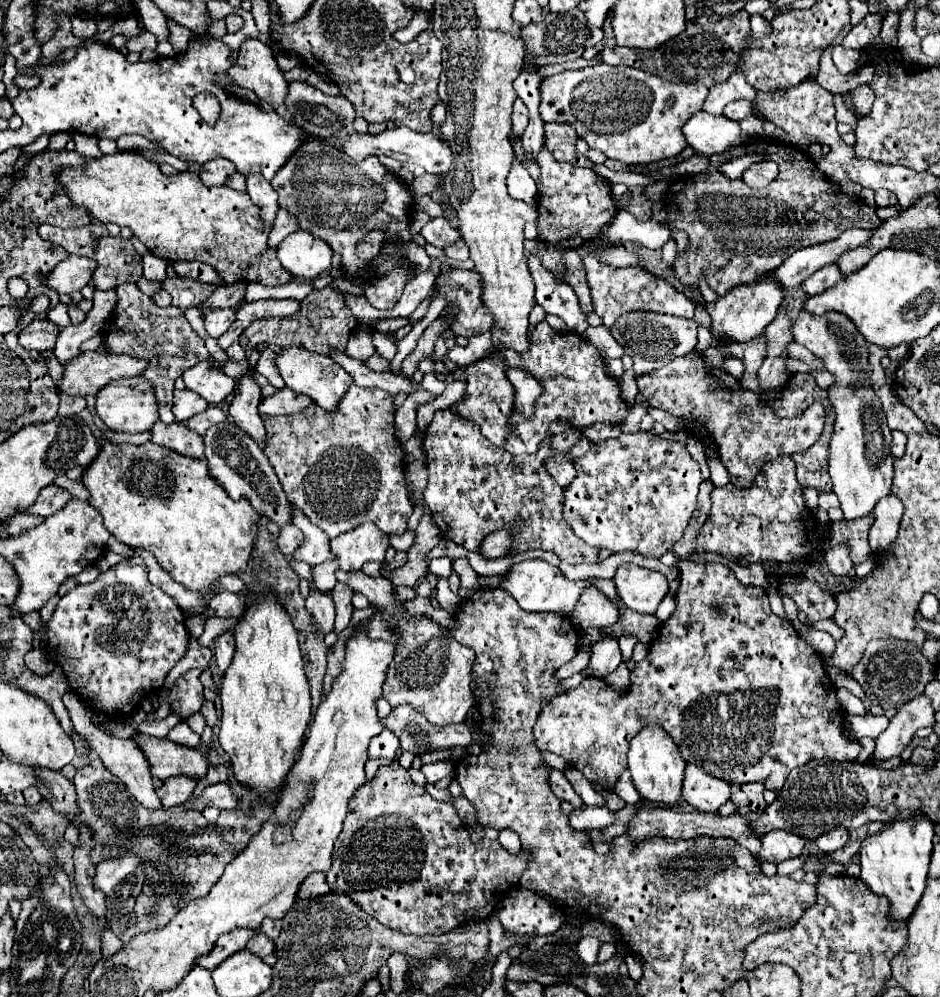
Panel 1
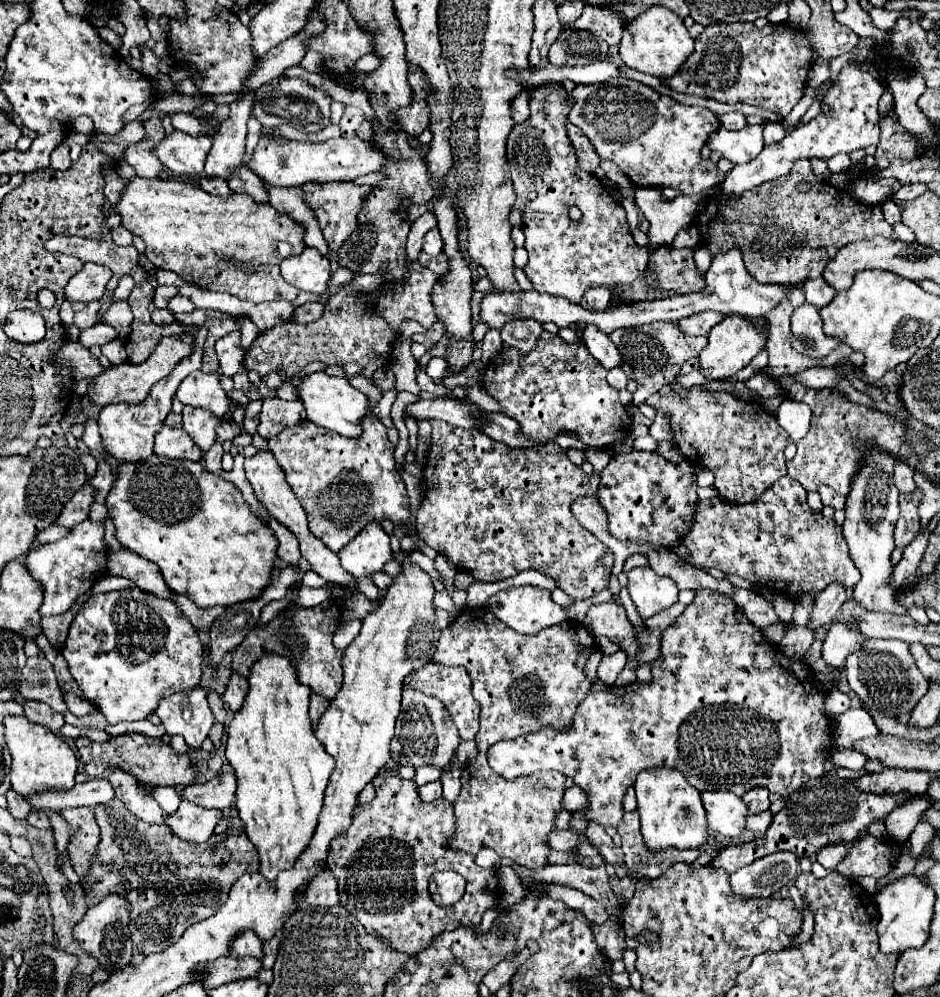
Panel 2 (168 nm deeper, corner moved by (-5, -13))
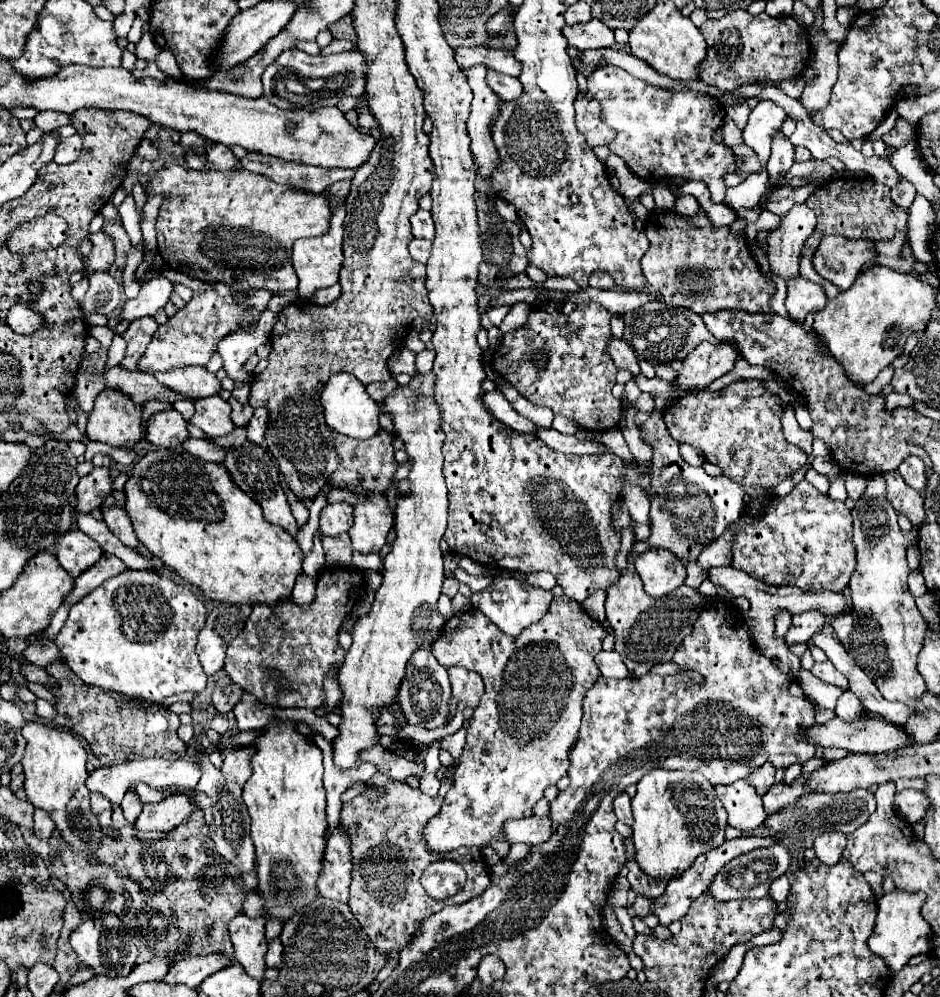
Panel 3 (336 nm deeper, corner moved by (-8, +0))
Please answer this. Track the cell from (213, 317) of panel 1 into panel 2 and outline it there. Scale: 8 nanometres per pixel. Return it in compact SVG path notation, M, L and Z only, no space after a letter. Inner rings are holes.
M233 331L221 337L215 343L215 351L217 351L221 373L233 377L239 371L241 361L245 359L245 351L241 351L241 333Z

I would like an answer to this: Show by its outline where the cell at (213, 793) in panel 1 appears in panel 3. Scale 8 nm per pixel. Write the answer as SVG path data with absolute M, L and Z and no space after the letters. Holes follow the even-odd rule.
M172 794L162 802L144 804L144 810L136 820L136 830L170 832L182 820L190 818L194 810L196 806L188 794Z

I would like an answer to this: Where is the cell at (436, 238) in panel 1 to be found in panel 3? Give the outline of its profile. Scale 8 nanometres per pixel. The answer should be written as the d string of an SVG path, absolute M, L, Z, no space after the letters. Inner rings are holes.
M418 210L418 212L410 218L410 226L412 226L412 236L414 236L414 238L434 240L434 222L432 222L432 214L430 214L430 212Z

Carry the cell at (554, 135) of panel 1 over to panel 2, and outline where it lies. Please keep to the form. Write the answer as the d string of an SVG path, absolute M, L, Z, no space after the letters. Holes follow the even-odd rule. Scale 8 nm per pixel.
M567 123L567 135L569 135L569 141L571 145L575 147L575 153L577 153L577 165L587 171L587 173L593 173L595 167L599 165L599 155L595 153L593 145L587 141L587 137L583 137L583 131L581 129L575 129L575 125Z

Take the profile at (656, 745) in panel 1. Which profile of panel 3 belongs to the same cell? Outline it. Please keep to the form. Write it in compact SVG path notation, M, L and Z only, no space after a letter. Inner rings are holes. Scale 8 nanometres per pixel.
M654 768L636 784L636 788L638 792L632 798L632 842L636 850L636 862L650 878L680 878L682 872L686 872L702 852L718 848L724 842L724 830L728 826L726 810L718 800L714 786L700 772L670 772Z

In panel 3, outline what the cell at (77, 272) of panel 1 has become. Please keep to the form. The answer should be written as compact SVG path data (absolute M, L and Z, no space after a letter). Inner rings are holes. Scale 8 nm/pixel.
M104 232L92 234L90 240L92 240L94 248L86 256L88 268L86 268L84 274L90 274L90 272L106 272L112 266L112 262L114 262L114 242Z

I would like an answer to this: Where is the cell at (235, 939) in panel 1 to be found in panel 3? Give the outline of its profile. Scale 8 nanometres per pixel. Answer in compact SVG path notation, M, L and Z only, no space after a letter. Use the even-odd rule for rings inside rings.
M238 914L228 924L230 928L230 940L234 944L234 960L250 974L254 980L264 980L264 954L268 950L268 944L264 940L264 924L266 918L248 918L246 914Z

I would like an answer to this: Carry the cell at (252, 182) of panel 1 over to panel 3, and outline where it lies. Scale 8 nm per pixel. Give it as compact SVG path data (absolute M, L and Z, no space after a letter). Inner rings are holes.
M210 144L206 148L206 164L210 170L240 170L238 158L224 144Z

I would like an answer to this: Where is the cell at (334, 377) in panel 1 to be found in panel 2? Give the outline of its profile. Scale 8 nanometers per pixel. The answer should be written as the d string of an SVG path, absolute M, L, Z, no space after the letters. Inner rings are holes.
M317 371L301 377L301 383L297 385L297 393L305 405L305 413L309 421L345 437L359 437L361 433L359 421L363 413L367 413L369 409L369 399L361 391L353 389L345 377L331 377L323 371Z

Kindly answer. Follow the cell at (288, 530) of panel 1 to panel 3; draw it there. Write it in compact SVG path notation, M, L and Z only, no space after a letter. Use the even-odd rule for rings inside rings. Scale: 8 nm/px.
M248 442L248 444L242 444L240 448L232 448L226 452L224 460L222 460L222 466L226 468L226 472L230 474L232 482L242 490L246 492L252 500L256 500L262 510L264 510L264 518L270 522L270 524L276 524L276 526L282 526L286 532L290 532L292 536L296 536L298 532L298 526L296 526L296 520L290 512L290 504L286 500L286 494L284 494L284 488L280 486L280 478L278 478L278 470L274 466L274 462L270 460L270 454Z

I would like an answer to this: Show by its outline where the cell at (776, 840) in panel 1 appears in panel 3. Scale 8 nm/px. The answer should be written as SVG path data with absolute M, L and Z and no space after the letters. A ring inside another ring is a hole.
M782 844L758 848L750 854L742 854L730 860L724 868L720 868L708 886L708 894L716 902L730 902L736 898L762 898L768 894L770 882L776 880L780 874L784 874L788 868L790 868L790 852Z

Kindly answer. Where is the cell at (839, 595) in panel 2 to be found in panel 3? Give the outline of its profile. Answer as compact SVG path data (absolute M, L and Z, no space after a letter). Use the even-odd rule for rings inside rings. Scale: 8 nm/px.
M804 612L804 614L796 614L792 616L792 626L784 636L784 642L788 646L792 644L804 644L808 642L816 632L822 630L824 618L822 612Z

